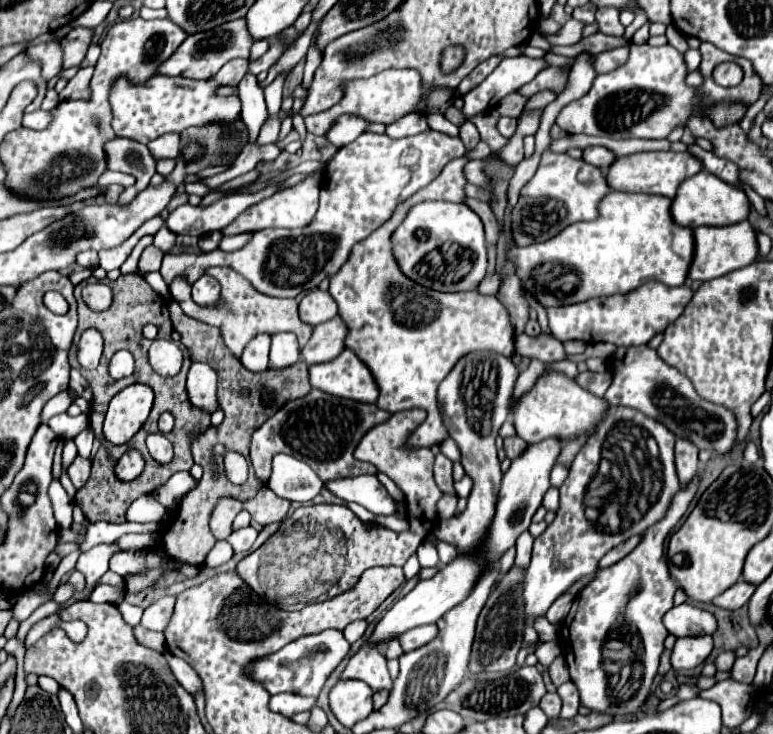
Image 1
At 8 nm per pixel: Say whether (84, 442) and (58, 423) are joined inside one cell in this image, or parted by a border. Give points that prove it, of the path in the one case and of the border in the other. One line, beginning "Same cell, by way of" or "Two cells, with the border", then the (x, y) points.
Two cells, with the border (73, 439), (82, 430), (85, 430), (89, 425)

